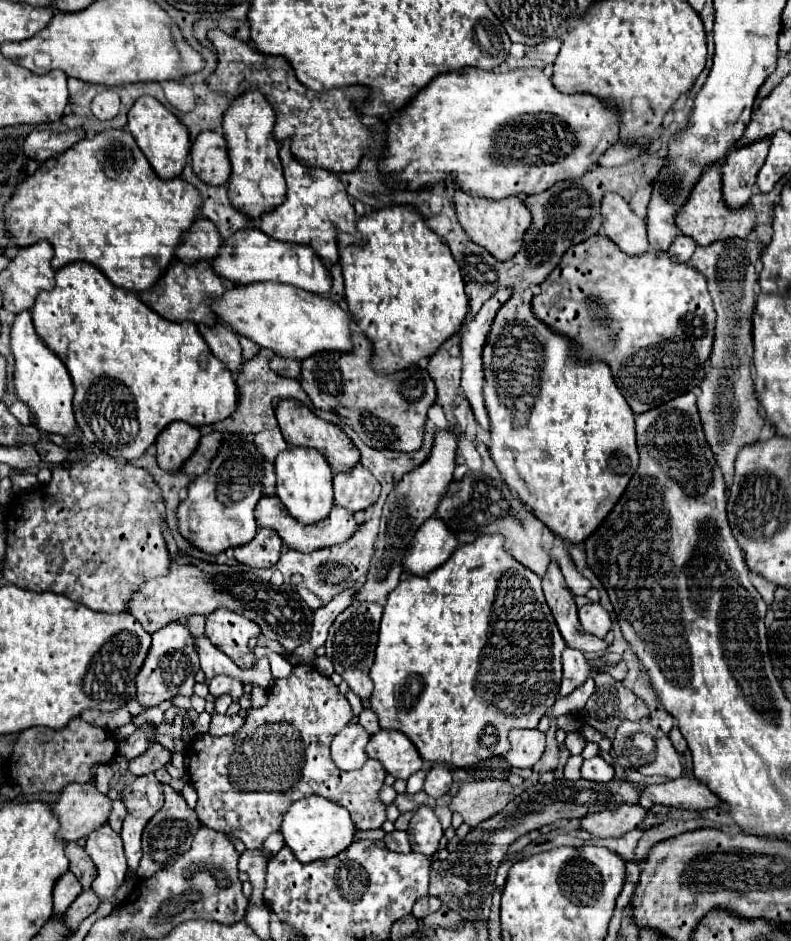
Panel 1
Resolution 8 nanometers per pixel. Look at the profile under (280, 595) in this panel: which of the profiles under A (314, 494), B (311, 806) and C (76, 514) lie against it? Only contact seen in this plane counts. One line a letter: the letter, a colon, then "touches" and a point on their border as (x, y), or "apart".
A: apart
B: apart
C: touches (146, 580)

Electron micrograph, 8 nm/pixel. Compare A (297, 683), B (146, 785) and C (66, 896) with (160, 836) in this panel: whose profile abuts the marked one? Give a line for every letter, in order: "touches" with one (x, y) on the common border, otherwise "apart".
A: touches (197, 816)
B: touches (146, 825)
C: apart

